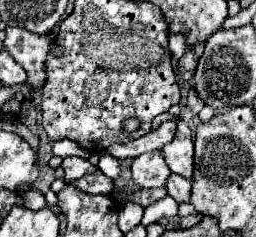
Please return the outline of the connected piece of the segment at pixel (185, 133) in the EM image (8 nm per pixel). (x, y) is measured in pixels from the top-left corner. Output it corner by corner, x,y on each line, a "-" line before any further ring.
176,120
176,122
178,122
178,132
172,142
162,146
162,156
166,158
166,164
174,174
178,172
186,180
192,180
192,172
194,172
192,130
186,126
184,120

